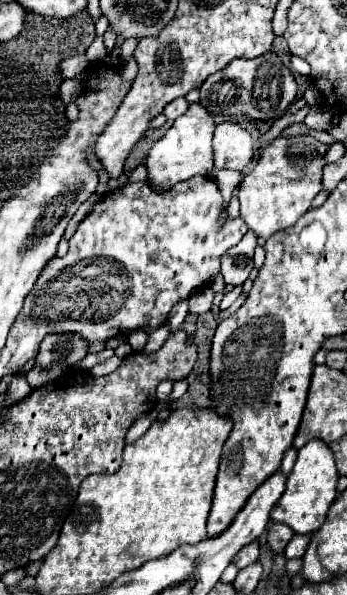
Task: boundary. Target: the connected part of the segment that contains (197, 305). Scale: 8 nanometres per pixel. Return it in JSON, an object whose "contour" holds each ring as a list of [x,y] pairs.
{"contour":[[[208,287],[199,290],[189,298],[189,312],[199,315],[209,312],[211,310],[214,294],[215,293]]]}

